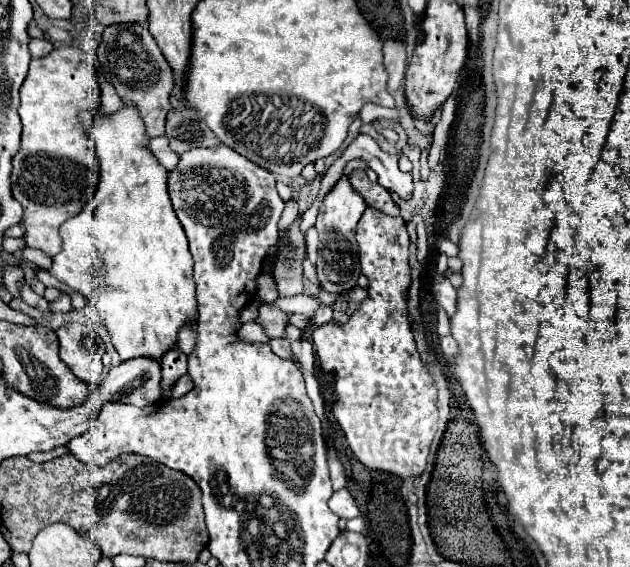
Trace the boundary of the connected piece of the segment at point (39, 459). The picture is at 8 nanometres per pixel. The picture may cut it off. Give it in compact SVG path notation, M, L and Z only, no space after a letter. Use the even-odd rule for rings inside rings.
M56 447L56 449L46 451L46 453L30 453L30 455L28 455L28 459L30 459L30 461L36 461L36 463L44 463L44 461L56 459L56 457L64 455L64 453L68 453L68 449L66 449L66 447Z

